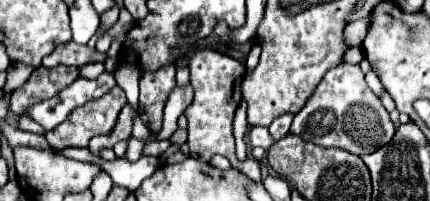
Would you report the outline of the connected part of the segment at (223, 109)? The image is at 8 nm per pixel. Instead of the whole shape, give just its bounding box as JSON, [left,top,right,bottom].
[186,47,262,183]

